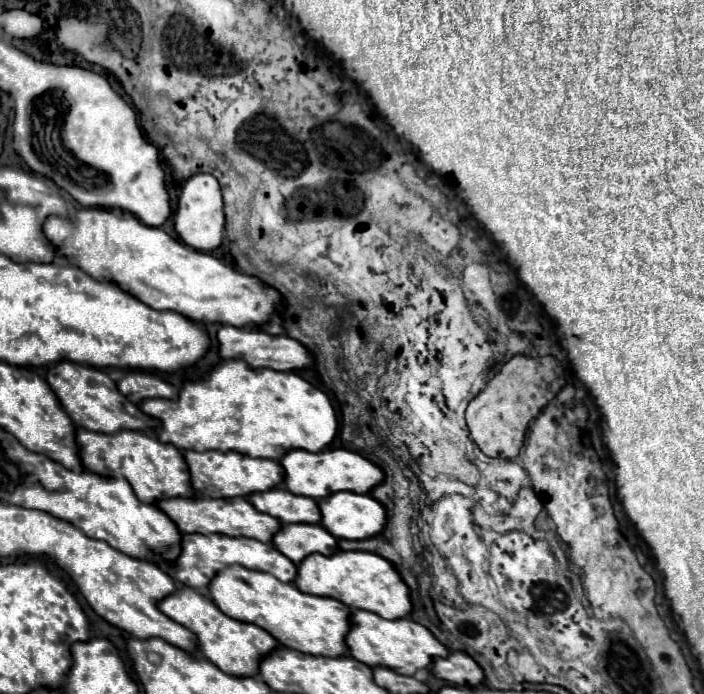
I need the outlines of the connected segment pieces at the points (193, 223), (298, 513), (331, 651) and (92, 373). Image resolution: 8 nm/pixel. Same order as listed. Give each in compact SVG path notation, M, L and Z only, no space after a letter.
M195 174L189 180L185 180L177 214L175 214L175 230L179 238L195 250L211 252L221 246L223 226L225 226L225 216L223 216L223 200L221 200L219 182L211 174Z
M271 488L267 492L255 492L247 500L259 510L265 512L283 524L289 522L309 522L317 524L321 520L317 502L307 496L295 496L283 488Z
M243 566L217 572L209 584L209 598L229 618L263 628L285 648L317 656L341 656L347 652L345 636L349 632L351 608L335 598L303 594L289 582L285 584L267 572Z
M61 360L47 370L47 382L69 418L85 430L113 434L119 430L153 430L157 424L157 420L145 416L135 404L131 404L117 390L117 384L99 368Z

